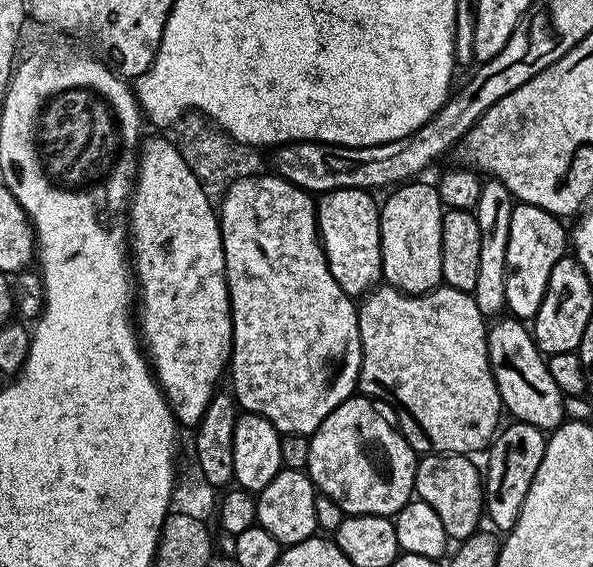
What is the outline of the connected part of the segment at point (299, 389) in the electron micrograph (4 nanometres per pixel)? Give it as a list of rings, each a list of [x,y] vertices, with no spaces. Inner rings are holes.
[[[262,174],[253,177],[243,177],[227,185],[222,193],[223,205],[217,208],[219,229],[223,239],[223,253],[225,254],[225,270],[227,271],[227,293],[231,296],[231,358],[229,361],[229,380],[231,376],[230,391],[233,393],[238,407],[244,413],[252,412],[263,416],[280,434],[292,432],[310,437],[317,431],[321,422],[325,422],[327,415],[341,402],[350,396],[356,395],[359,382],[359,371],[363,361],[363,347],[359,337],[359,313],[357,304],[352,297],[337,286],[337,278],[327,265],[327,255],[323,253],[323,242],[319,239],[319,217],[317,204],[312,193],[305,188],[299,188],[283,179],[278,174]]]

